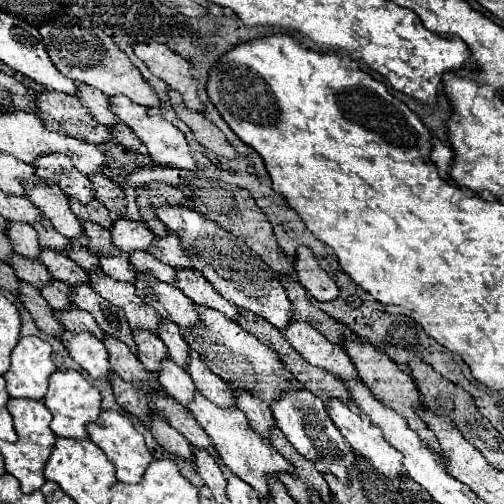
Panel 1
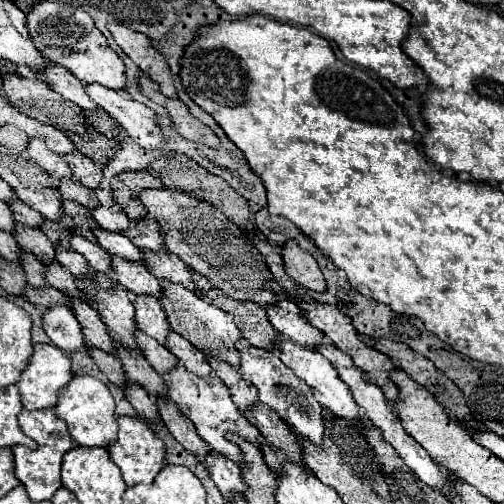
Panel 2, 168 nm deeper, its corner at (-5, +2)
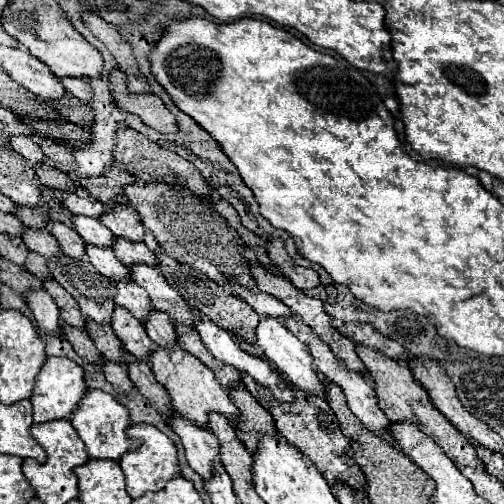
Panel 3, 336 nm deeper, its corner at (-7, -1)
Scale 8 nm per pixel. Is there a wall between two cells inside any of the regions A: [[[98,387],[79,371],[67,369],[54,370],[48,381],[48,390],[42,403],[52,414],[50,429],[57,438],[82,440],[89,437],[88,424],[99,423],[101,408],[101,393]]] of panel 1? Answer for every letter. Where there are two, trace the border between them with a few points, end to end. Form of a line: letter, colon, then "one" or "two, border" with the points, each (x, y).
A: one

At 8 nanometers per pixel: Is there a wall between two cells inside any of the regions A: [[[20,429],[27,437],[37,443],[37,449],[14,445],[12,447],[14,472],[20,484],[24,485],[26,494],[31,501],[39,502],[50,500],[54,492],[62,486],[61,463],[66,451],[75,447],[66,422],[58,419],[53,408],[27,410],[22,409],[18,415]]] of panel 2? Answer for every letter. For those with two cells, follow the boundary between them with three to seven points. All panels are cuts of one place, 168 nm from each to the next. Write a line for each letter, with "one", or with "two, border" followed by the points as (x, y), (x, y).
A: one

